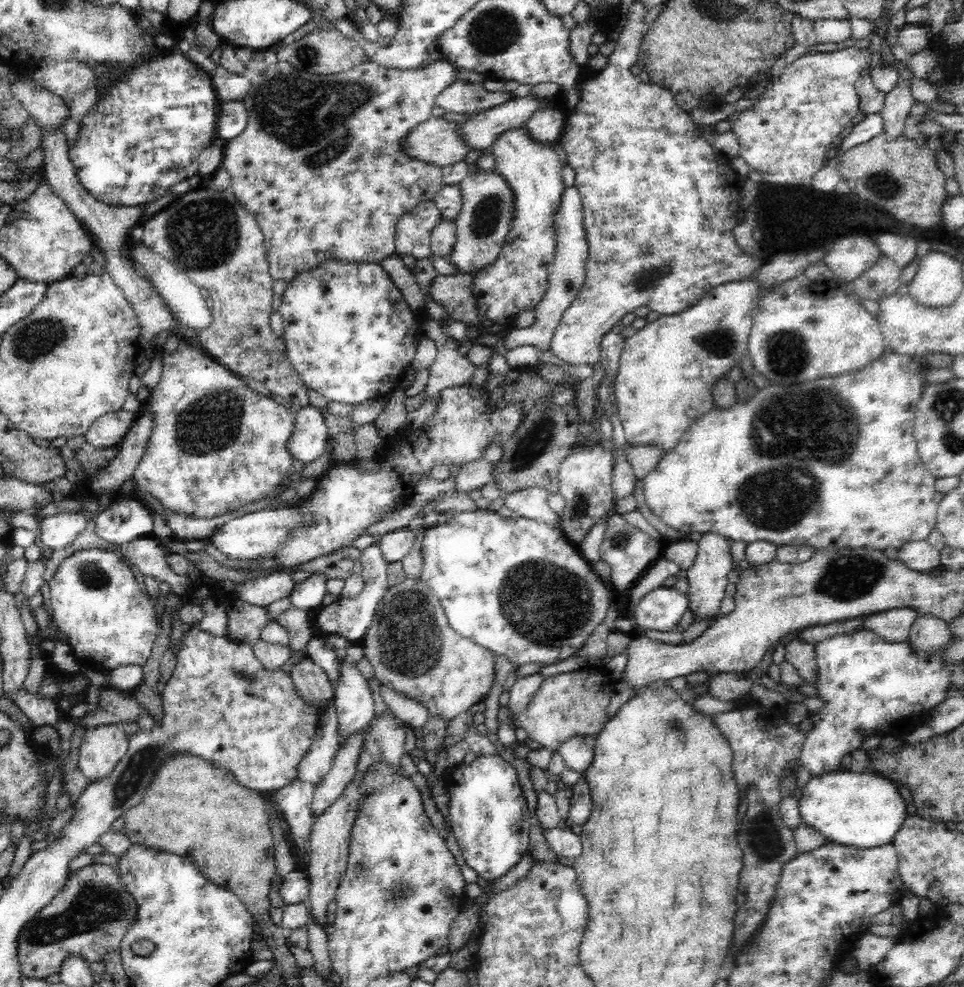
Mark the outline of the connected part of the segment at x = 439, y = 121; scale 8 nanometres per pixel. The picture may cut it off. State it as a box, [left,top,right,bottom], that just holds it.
[401,116,471,168]

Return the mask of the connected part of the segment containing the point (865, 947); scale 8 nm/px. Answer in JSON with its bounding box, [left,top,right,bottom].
[850,933,895,971]

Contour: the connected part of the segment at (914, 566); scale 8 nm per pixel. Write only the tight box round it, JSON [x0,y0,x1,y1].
[897,540,941,573]

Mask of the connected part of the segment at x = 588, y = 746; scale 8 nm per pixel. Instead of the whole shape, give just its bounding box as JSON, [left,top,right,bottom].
[557,736,595,773]

